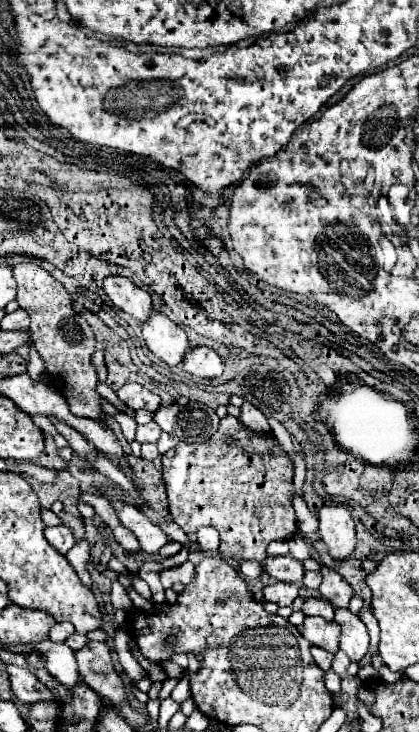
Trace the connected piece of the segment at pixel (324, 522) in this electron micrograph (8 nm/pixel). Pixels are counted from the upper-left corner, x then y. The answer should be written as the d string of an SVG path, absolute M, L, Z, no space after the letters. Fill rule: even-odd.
M324 505L318 511L318 521L318 533L320 539L326 543L330 557L336 561L350 557L356 545L354 519L350 511L342 505Z

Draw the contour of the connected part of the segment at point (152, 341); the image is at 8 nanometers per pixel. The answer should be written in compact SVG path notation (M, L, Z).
M156 311L150 315L150 321L142 323L142 337L148 349L168 365L178 365L188 353L188 339L184 329L170 321L162 311Z

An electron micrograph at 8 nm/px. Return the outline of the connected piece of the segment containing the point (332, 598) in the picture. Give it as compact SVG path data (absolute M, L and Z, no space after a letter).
M322 569L322 577L324 581L318 587L322 597L326 597L334 607L348 607L348 601L354 595L354 589L348 585L348 581L332 569Z

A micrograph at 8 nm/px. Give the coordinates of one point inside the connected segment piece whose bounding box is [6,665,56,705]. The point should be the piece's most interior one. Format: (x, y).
(27, 688)

